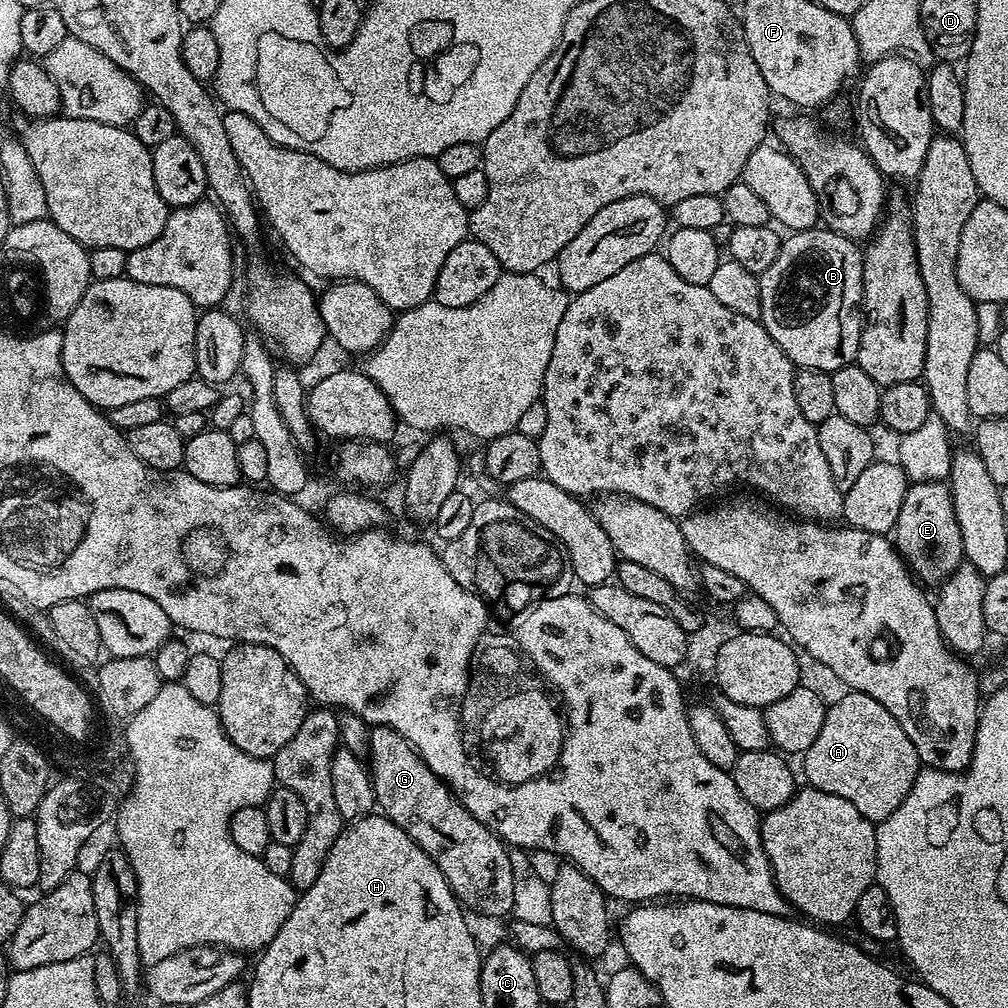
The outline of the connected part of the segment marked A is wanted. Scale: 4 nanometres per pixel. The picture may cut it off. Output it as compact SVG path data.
M848 690L843 694L827 705L822 730L818 730L814 746L803 753L805 781L854 802L866 819L879 822L894 814L902 798L910 794L910 786L914 786L922 767L918 750L882 702L874 702L861 692Z

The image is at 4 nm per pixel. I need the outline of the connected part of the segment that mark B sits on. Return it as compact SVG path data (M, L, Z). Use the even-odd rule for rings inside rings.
M827 226L807 228L805 232L792 232L789 237L789 240L787 237L781 243L778 250L778 258L774 258L774 263L770 266L770 270L766 270L759 277L760 297L762 298L762 310L760 311L759 321L770 334L770 338L774 338L774 342L778 342L778 346L790 357L793 365L822 370L823 372L836 372L842 366L853 363L858 354L860 332L864 328L864 317L862 315L862 305L864 303L864 257L861 249L853 241L849 240L847 236L839 236L837 232L833 232Z

